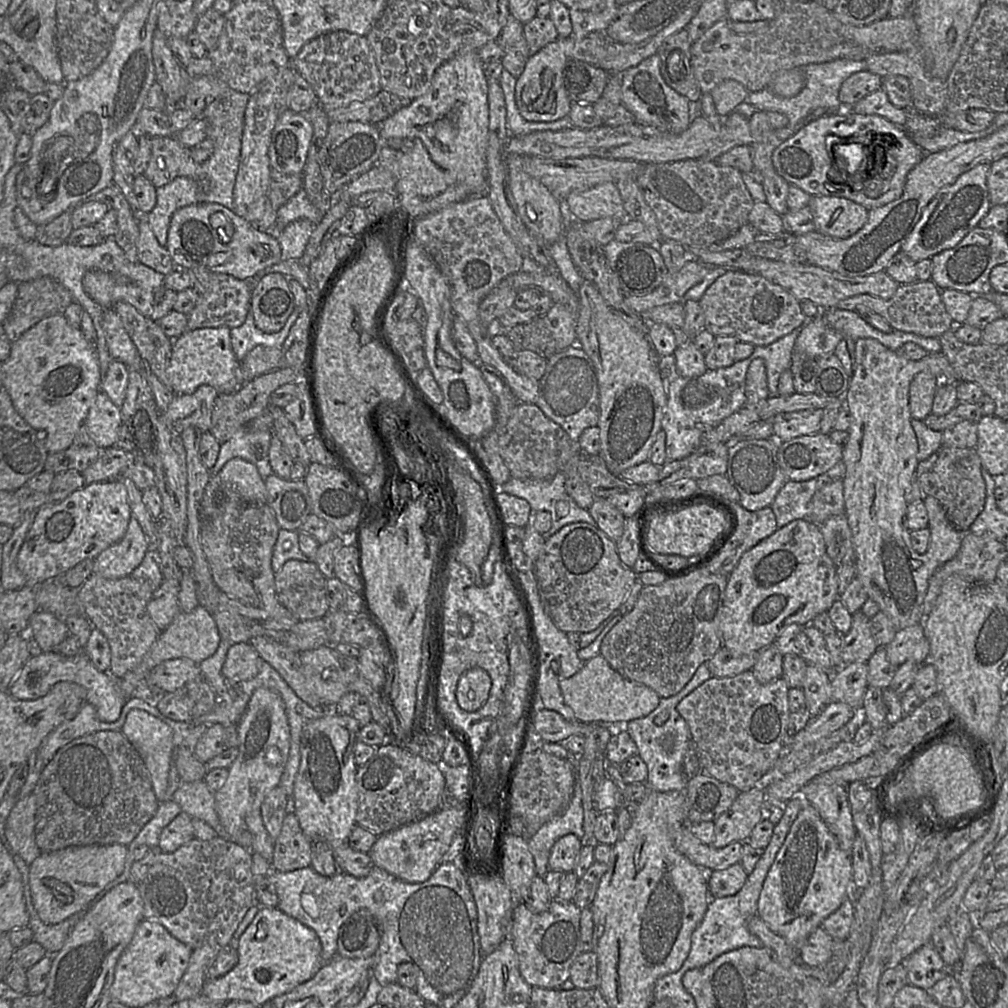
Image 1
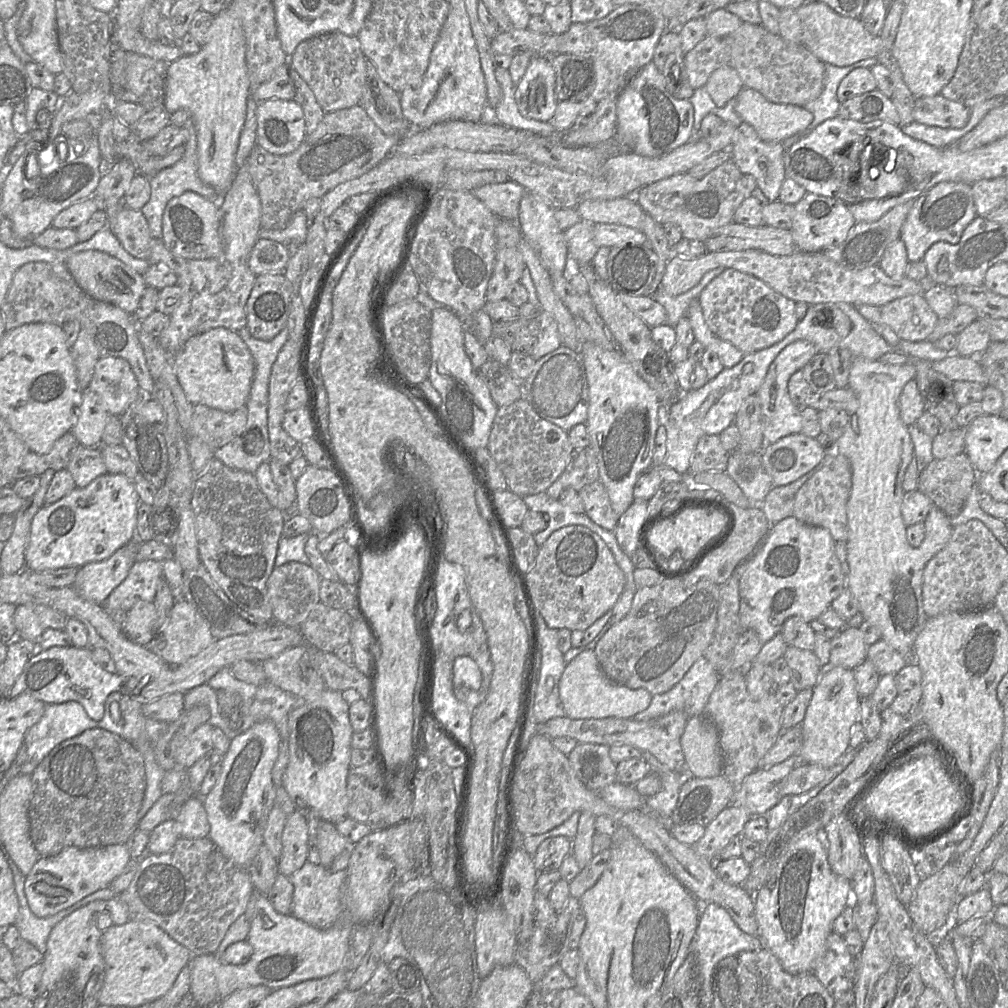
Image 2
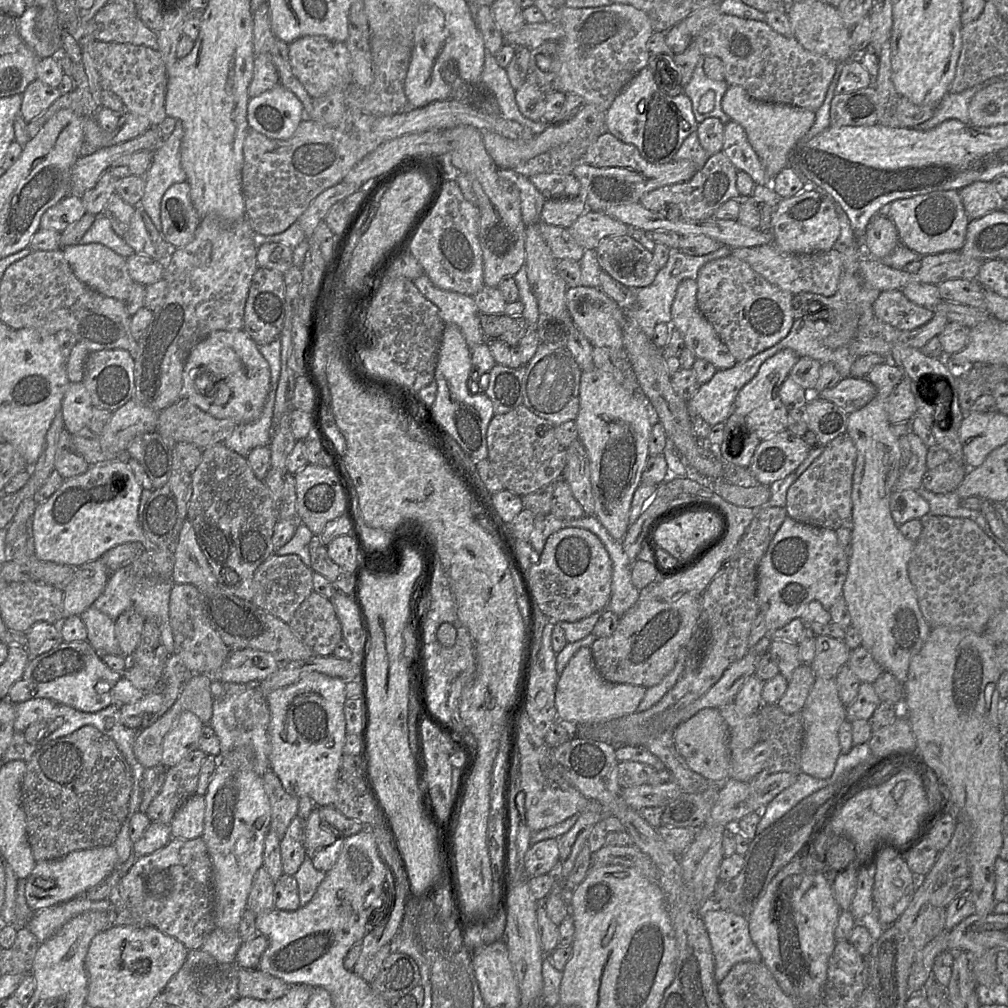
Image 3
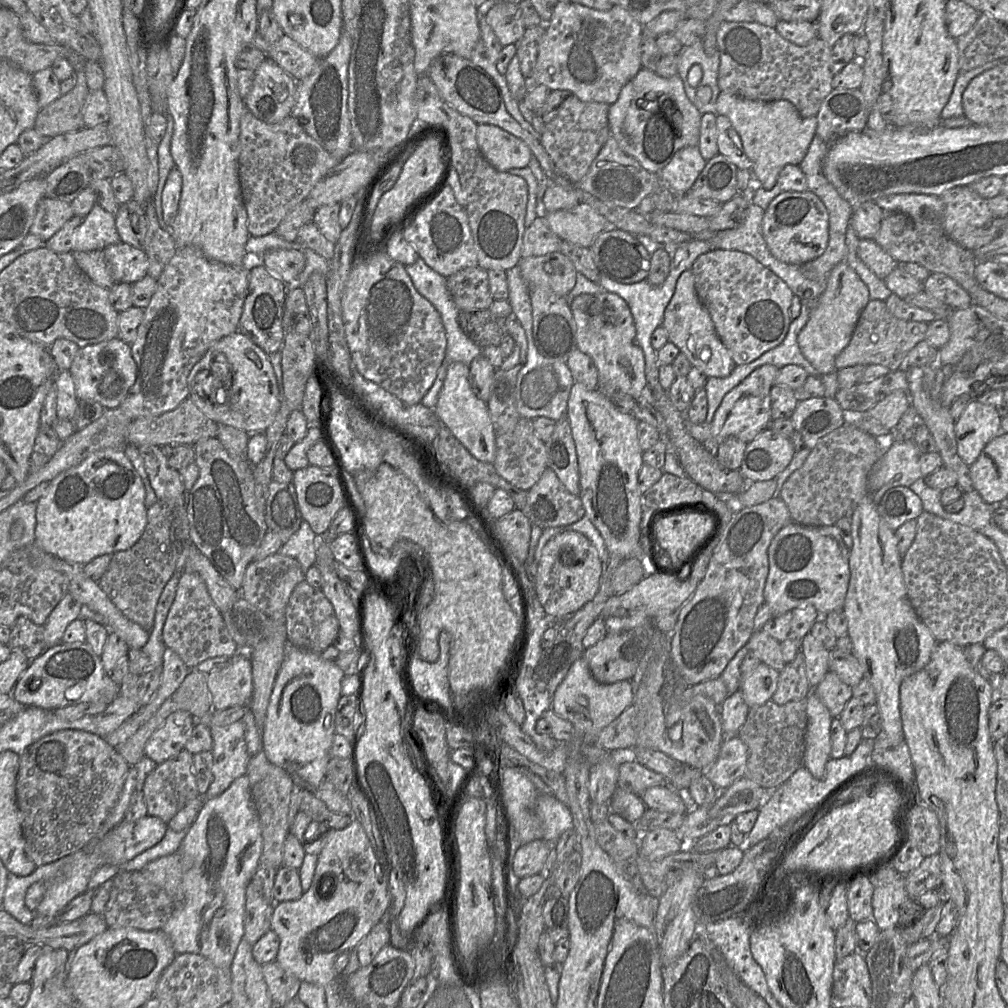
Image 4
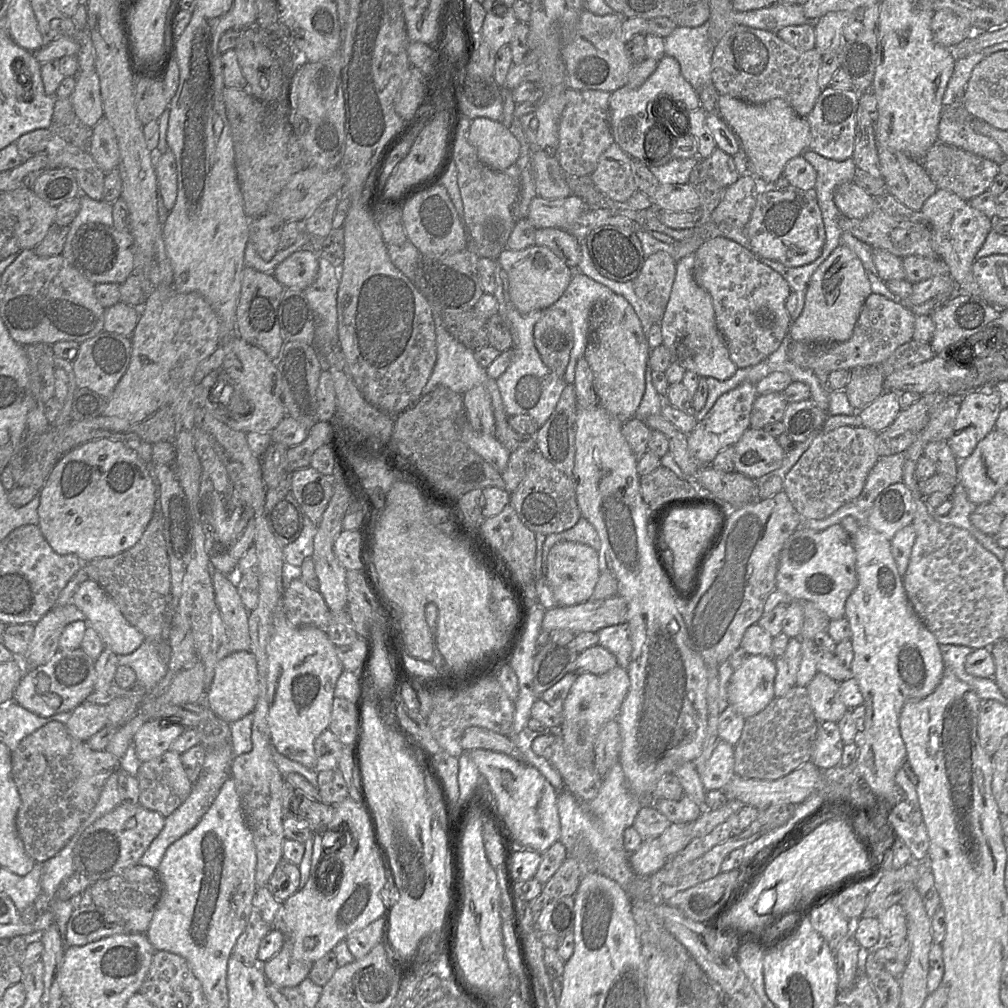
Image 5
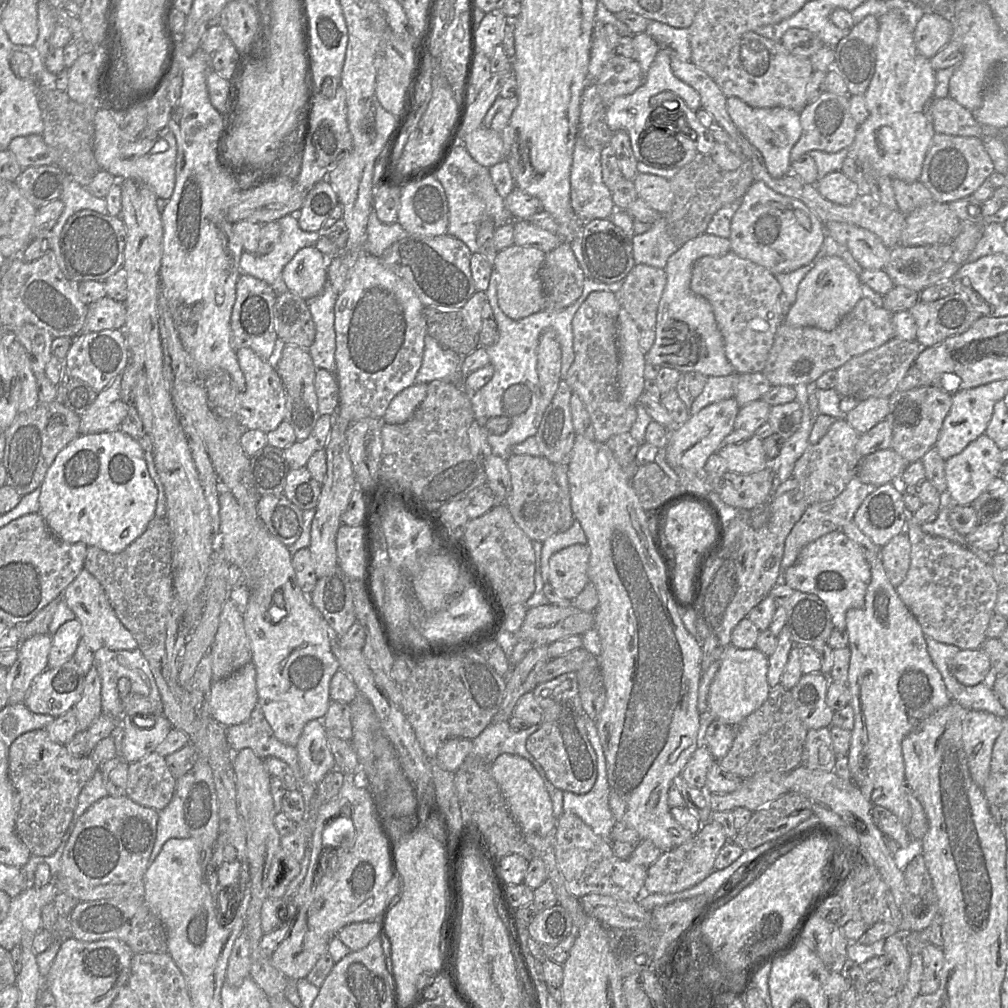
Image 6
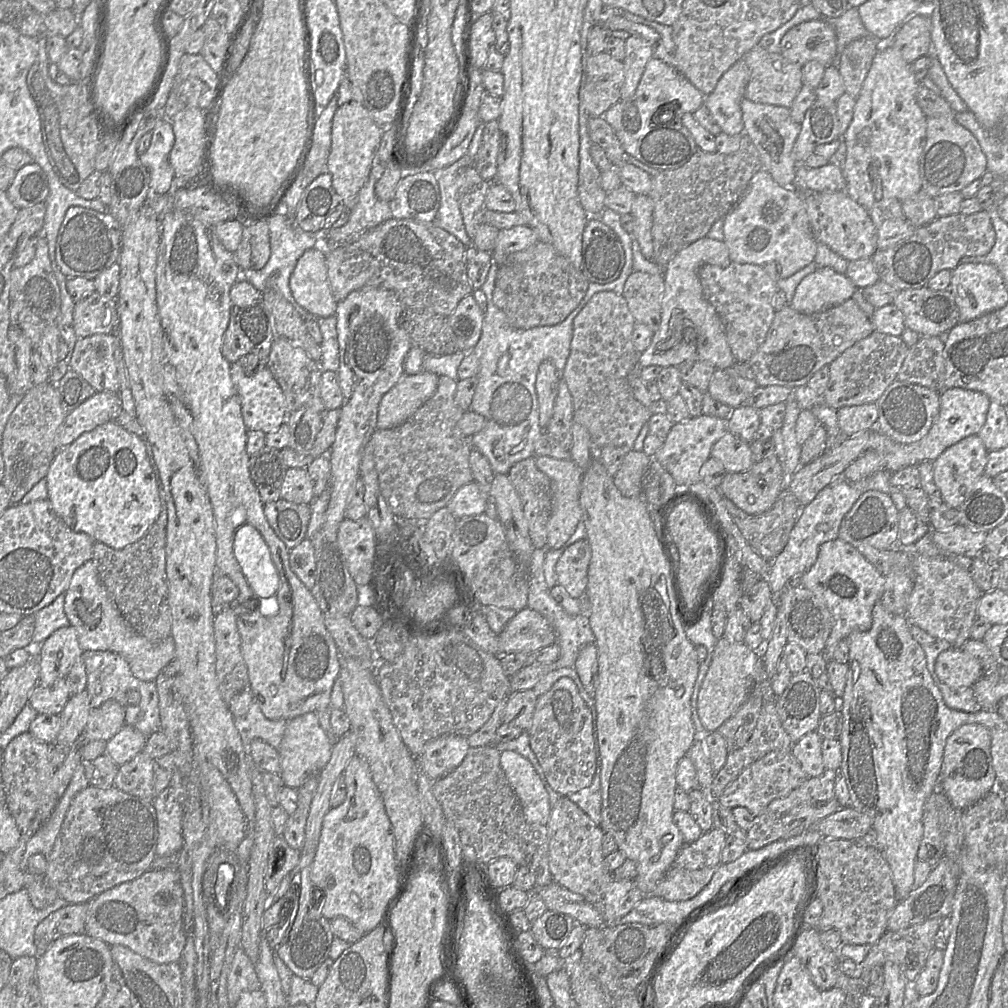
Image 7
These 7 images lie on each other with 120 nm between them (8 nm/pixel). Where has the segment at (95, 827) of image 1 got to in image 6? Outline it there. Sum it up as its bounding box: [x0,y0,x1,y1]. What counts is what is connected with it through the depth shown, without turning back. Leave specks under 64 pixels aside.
[8,728,99,857]

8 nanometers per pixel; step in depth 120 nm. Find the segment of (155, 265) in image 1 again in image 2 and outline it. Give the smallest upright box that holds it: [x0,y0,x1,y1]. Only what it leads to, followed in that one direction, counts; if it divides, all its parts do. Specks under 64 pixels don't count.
[107,206,152,260]

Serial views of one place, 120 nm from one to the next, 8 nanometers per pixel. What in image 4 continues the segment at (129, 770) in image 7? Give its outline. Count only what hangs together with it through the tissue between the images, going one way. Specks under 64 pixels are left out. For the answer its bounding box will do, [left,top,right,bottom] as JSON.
[143,750,199,822]

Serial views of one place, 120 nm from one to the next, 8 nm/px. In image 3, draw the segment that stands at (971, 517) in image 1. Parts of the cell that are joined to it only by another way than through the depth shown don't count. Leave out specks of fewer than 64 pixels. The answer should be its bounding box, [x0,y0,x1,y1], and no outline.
[922,455,968,494]

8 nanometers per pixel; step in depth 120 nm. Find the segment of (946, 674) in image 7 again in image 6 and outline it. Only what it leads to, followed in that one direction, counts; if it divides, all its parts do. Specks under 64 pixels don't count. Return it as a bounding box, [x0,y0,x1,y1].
[949,649,996,686]

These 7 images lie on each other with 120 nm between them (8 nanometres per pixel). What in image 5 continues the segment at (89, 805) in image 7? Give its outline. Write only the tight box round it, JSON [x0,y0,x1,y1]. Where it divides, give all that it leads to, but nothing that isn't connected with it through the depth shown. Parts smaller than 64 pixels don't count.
[73,804,165,883]

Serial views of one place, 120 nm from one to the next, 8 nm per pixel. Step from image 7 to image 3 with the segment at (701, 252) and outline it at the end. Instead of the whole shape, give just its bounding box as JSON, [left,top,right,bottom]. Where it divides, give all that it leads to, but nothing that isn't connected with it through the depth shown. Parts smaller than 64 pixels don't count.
[670,279,737,370]

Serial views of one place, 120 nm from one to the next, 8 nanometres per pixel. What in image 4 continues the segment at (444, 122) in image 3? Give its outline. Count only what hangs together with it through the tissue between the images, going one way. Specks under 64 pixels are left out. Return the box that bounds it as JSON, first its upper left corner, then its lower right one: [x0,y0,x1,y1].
[239,109,341,237]

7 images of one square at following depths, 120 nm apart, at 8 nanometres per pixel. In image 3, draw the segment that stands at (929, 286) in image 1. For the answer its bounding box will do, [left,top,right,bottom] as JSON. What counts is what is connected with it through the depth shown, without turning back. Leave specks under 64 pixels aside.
[873,290,933,330]

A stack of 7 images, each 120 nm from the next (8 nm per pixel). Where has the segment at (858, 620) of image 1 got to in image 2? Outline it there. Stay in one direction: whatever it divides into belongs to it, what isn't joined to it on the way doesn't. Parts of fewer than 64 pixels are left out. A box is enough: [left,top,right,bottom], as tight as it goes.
[824,627,868,669]

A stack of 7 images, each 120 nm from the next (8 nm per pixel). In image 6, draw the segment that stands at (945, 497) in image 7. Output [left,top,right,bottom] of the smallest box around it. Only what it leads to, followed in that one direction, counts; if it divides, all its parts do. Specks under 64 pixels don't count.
[945,434,1000,505]

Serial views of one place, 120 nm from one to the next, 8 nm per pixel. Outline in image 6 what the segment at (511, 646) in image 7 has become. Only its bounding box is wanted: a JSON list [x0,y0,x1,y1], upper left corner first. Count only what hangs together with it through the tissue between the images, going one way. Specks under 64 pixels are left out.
[518,604,594,645]

